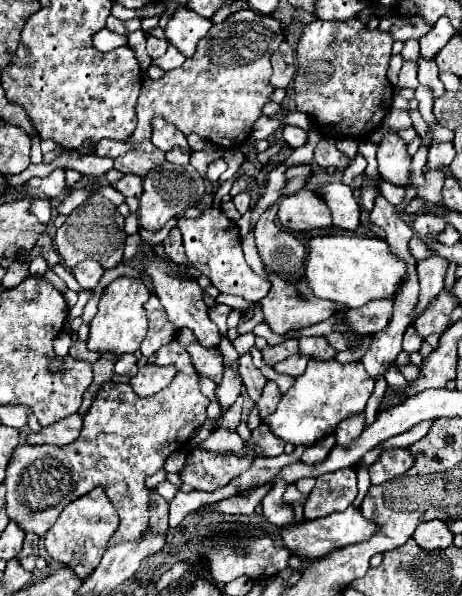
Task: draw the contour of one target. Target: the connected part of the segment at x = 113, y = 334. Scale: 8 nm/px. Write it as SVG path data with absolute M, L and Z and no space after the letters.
M120 277L112 281L106 287L106 293L100 297L98 313L90 323L90 337L88 337L88 349L94 353L112 353L114 357L120 357L124 353L136 353L140 349L140 343L146 337L148 331L148 317L144 303L148 301L150 293L142 279L130 279Z

